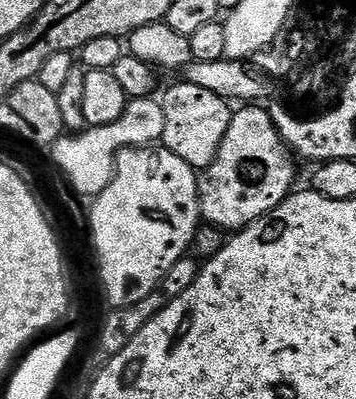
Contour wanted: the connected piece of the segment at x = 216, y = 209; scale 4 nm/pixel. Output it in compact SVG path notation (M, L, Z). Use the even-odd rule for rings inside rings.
M245 105L242 111L234 110L231 125L227 125L227 137L223 137L215 161L200 172L197 180L202 220L226 233L236 233L271 213L295 187L294 152L277 131L268 110L257 106L261 105Z

